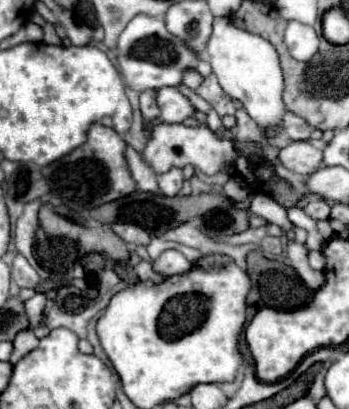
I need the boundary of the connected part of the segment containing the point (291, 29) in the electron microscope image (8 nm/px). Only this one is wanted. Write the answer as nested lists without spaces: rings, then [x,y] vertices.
[[[290,21],[286,27],[284,43],[290,55],[298,61],[308,61],[318,51],[318,35],[312,27],[302,25],[300,21]]]

